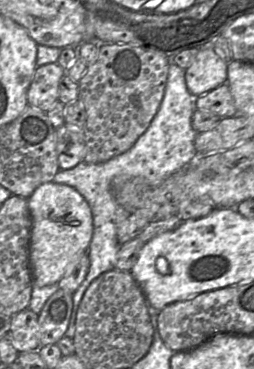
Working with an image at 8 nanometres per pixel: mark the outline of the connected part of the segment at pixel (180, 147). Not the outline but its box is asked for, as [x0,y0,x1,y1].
[53,63,197,339]

